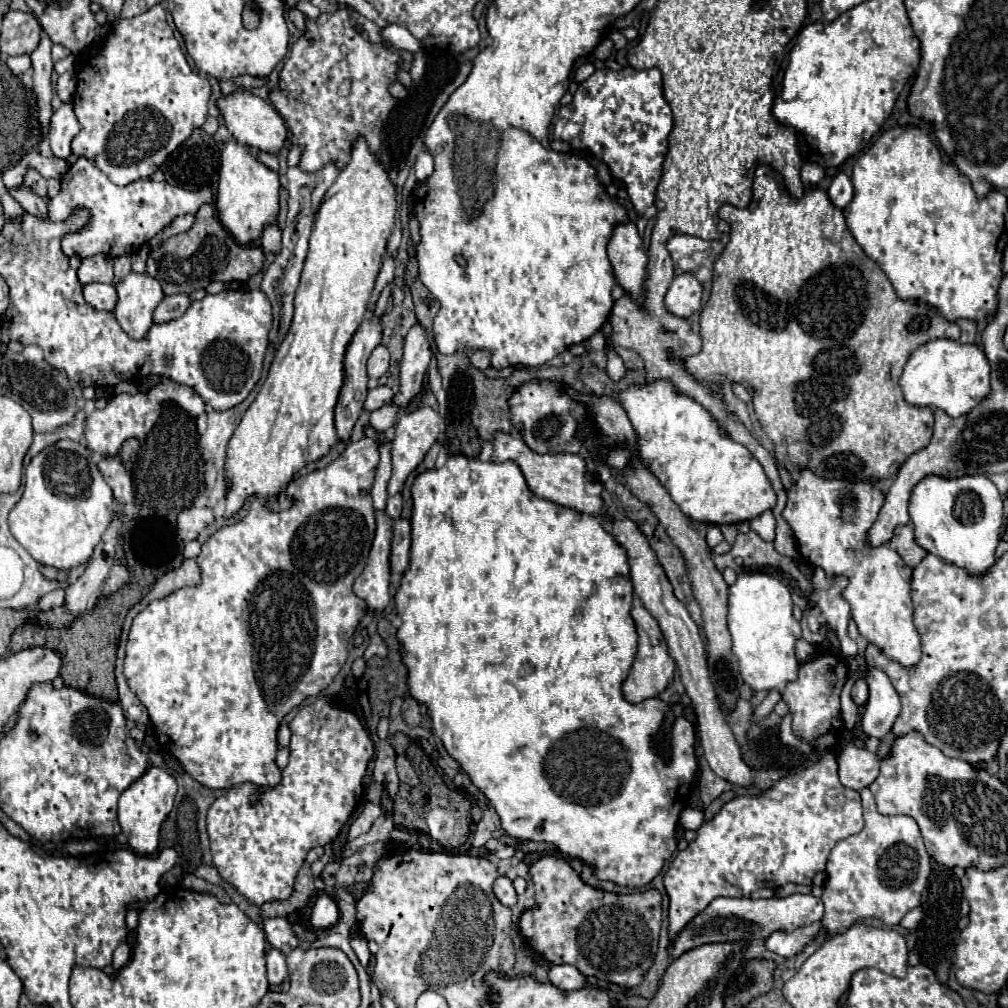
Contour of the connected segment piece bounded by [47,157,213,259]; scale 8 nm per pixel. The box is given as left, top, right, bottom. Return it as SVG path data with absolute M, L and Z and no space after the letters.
M79 157L67 175L61 181L61 193L49 199L49 219L61 223L73 215L75 209L87 209L89 221L75 233L67 233L61 239L61 251L67 257L93 257L97 253L105 253L111 257L131 255L135 253L145 241L161 233L175 217L181 215L195 215L203 203L213 203L211 189L187 191L179 185L171 185L167 181L135 181L127 187L117 187L109 181L109 177L99 171L89 159Z

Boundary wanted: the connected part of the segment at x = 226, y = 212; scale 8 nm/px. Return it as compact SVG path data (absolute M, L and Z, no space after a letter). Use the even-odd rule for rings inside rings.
M227 141L221 151L221 173L217 187L217 213L225 229L239 241L239 245L249 245L263 235L267 225L277 223L279 215L279 175L265 165L261 165L249 151L247 145L237 141Z

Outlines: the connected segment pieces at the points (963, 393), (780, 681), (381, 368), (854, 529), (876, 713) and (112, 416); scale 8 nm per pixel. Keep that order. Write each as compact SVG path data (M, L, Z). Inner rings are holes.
M935 339L921 345L909 357L899 385L907 403L943 409L951 417L961 417L989 393L989 361L977 345L963 345L953 339Z
M741 573L729 587L727 621L741 677L753 687L753 691L783 691L789 681L797 679L799 663L793 647L801 637L801 625L793 617L791 593L779 579L765 573Z
M377 345L369 357L367 373L371 379L379 379L389 369L389 351L385 345Z
M803 469L795 481L795 485L787 493L787 507L783 511L785 521L795 533L799 553L805 561L815 567L825 569L829 575L845 575L849 577L849 585L843 591L843 597L851 605L851 617L859 627L859 633L875 647L879 647L891 661L903 667L915 667L921 659L921 643L919 633L913 625L913 601L911 601L911 577L913 569L903 563L903 559L889 547L879 545L871 547L867 543L867 531L875 523L877 513L883 505L885 497L873 483L849 483L841 479L821 479L809 469Z
M867 667L865 681L869 685L869 701L865 705L861 727L867 735L881 739L885 733L891 731L901 711L901 701L883 671Z
M163 379L153 389L149 389L147 393L115 395L103 409L95 409L93 413L89 413L87 425L85 425L87 447L91 451L99 453L101 457L115 457L127 439L131 439L131 437L133 439L145 439L147 437L147 433L153 429L153 425L157 423L157 419L161 415L161 405L169 403L169 401L177 403L189 417L199 417L201 413L205 413L203 399L191 387L173 383L171 379Z

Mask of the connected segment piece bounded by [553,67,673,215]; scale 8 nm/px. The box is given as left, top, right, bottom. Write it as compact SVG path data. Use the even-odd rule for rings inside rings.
M597 69L589 79L579 83L573 101L559 109L553 137L567 141L573 149L587 149L597 161L607 163L611 173L627 185L637 215L643 215L655 199L671 127L671 107L663 97L659 69ZM613 93L619 99L619 107L615 111L605 111L603 101Z

